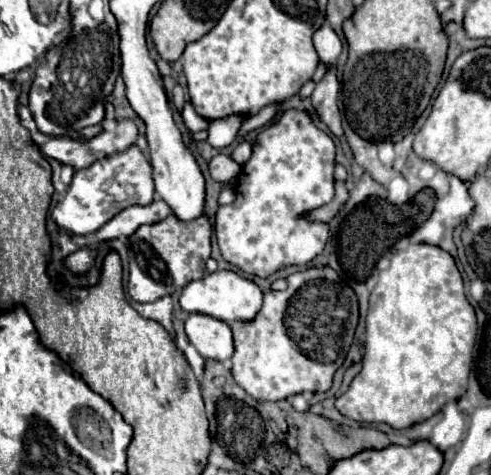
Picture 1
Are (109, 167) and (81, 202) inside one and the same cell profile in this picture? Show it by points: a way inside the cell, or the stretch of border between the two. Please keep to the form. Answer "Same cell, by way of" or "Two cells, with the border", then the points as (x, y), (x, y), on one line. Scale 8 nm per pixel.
Same cell, by way of (91, 193)

